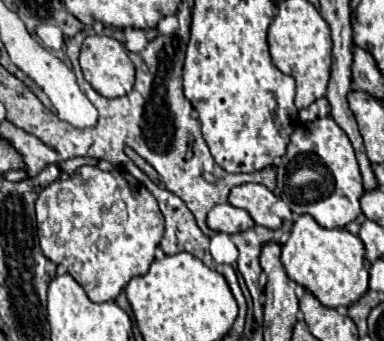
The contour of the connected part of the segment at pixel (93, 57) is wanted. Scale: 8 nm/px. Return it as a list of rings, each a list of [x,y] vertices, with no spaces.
[[[88,36],[82,42],[80,50],[80,66],[84,72],[86,82],[106,98],[118,98],[132,90],[134,86],[134,64],[128,58],[128,52],[122,42],[110,36]]]

